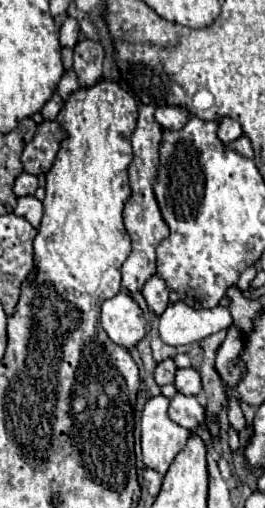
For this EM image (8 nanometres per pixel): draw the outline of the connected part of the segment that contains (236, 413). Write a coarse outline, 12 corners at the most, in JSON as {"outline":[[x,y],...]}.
{"outline":[[233,390],[229,394],[229,422],[237,432],[247,428]]}

